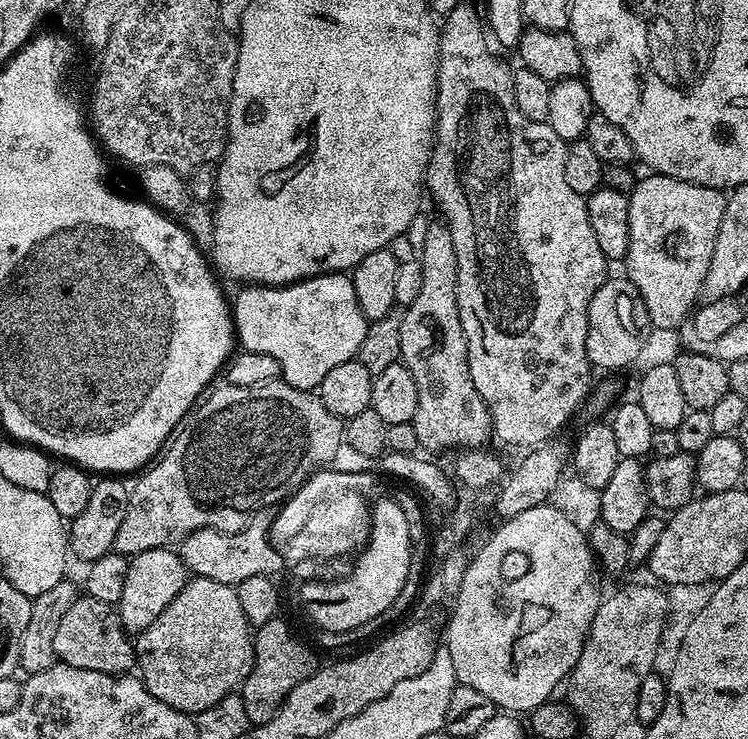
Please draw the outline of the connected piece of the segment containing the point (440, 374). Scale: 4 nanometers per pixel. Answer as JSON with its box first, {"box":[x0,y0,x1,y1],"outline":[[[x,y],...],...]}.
{"box":[400,223,493,450],"outline":[[[443,223],[432,224],[424,232],[424,253],[418,256],[422,266],[422,290],[418,298],[406,305],[402,315],[402,350],[400,360],[414,374],[414,386],[418,386],[418,410],[414,410],[412,425],[418,434],[420,448],[456,448],[455,450],[480,450],[489,439],[493,439],[492,419],[486,410],[486,402],[474,390],[468,365],[468,343],[462,330],[458,314],[458,294],[456,293],[456,255],[454,242]]]}

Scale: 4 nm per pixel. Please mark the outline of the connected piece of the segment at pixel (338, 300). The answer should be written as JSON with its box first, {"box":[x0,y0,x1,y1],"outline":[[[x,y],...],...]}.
{"box":[230,272,370,390],"outline":[[[327,272],[321,276],[311,276],[305,280],[300,280],[296,284],[286,284],[283,286],[244,286],[239,290],[241,292],[236,296],[236,304],[234,300],[230,308],[235,339],[243,351],[270,354],[270,358],[274,358],[274,362],[278,362],[280,376],[285,384],[305,390],[319,389],[322,378],[326,378],[326,374],[330,374],[330,370],[334,370],[334,366],[342,366],[342,362],[350,362],[359,357],[362,338],[366,338],[366,330],[370,322],[364,317],[362,310],[358,306],[358,298],[354,294],[351,275],[343,272]]]}

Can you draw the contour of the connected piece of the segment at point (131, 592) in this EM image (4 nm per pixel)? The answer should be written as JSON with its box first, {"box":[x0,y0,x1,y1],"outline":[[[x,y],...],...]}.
{"box":[118,547,190,634],"outline":[[[171,547],[151,548],[142,554],[131,557],[126,570],[126,583],[122,589],[122,598],[118,605],[120,621],[125,632],[129,634],[139,634],[178,598],[178,594],[190,579],[188,567],[184,565],[179,551]]]}

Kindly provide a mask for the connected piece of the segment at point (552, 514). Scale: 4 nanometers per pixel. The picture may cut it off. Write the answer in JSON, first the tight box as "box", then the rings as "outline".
{"box":[446,503,602,714],"outline":[[[551,503],[539,504],[532,510],[525,510],[514,518],[504,520],[469,562],[461,578],[460,589],[454,595],[456,605],[453,606],[452,617],[448,620],[446,646],[450,650],[450,659],[454,661],[457,684],[465,684],[474,690],[479,690],[485,698],[490,698],[490,702],[496,704],[497,709],[508,714],[521,714],[520,712],[531,714],[538,706],[549,703],[553,699],[552,691],[559,684],[561,687],[567,681],[573,666],[578,662],[592,619],[600,605],[602,591],[600,592],[599,586],[596,585],[596,572],[598,573],[598,565],[593,557],[592,547],[588,545],[586,532],[574,526],[573,522],[570,522],[566,515],[554,508]]]}

